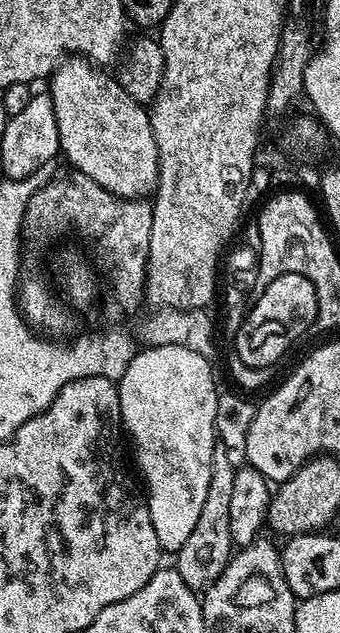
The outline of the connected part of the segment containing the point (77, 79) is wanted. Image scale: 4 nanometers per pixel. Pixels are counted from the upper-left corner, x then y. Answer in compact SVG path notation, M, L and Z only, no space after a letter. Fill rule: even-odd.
M78 56L68 57L59 63L49 79L49 93L53 100L53 112L57 116L59 149L62 157L72 162L80 174L89 176L101 188L113 192L119 198L142 198L154 195L159 184L159 153L157 140L153 140L153 124L148 107L133 100L129 92L114 77L103 79L92 63Z

